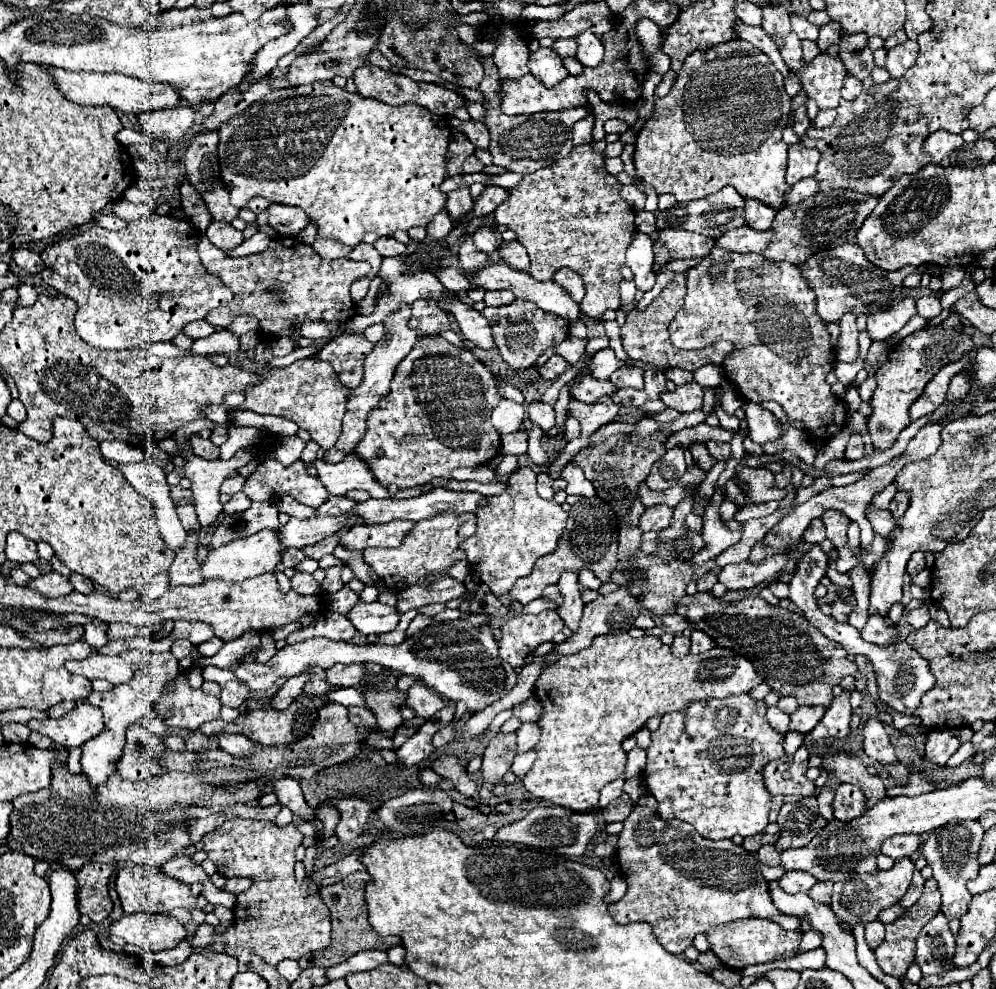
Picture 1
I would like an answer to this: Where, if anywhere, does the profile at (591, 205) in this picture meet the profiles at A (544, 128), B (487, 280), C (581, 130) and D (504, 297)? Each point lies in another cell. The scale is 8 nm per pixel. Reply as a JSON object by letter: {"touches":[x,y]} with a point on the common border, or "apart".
{"A":{"touches":[550,164]},"B":{"touches":[537,278]},"C":{"touches":[583,144]},"D":"apart"}

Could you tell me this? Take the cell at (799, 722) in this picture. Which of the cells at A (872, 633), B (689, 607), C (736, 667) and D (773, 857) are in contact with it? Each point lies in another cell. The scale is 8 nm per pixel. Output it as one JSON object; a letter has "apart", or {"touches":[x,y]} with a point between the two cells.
{"A":"apart","B":{"touches":[813,705]},"C":"apart","D":"apart"}

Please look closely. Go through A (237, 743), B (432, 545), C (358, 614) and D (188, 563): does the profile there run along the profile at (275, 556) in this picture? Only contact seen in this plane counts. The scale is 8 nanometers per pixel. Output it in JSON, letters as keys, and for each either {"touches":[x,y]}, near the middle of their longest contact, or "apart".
{"A":"apart","B":"apart","C":"apart","D":{"touches":[201,573]}}

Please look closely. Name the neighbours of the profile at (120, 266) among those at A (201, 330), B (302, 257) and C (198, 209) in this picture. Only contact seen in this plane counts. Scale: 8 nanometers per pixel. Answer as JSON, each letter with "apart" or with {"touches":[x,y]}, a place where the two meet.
{"A":{"touches":[191,321]},"B":{"touches":[213,274]},"C":{"touches":[193,224]}}

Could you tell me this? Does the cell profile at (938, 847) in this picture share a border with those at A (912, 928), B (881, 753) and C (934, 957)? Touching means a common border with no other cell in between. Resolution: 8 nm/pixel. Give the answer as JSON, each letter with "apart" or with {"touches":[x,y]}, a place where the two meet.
{"A":{"touches":[939,892]},"B":"apart","C":{"touches":[945,915]}}

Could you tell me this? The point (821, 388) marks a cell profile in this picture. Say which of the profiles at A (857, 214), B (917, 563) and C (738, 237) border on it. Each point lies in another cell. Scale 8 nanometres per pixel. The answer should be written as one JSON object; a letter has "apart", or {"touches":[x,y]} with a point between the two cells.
{"A":{"touches":[777,261]},"B":"apart","C":{"touches":[736,252]}}

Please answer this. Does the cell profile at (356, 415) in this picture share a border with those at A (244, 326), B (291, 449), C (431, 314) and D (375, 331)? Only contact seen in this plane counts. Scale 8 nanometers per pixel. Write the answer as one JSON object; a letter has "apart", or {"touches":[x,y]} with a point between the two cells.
{"A":"apart","B":"apart","C":{"touches":[409,321]},"D":{"touches":[383,333]}}

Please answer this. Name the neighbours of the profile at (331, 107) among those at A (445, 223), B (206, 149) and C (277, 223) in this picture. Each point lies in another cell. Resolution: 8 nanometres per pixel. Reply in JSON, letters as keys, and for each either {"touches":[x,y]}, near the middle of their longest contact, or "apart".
{"A":{"touches":[434,216]},"B":{"touches":[219,173]},"C":{"touches":[295,206]}}

